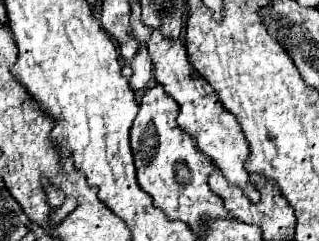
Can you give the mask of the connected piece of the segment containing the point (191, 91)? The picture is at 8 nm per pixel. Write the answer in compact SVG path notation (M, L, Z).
M154 31L148 41L148 51L150 51L152 63L154 63L154 75L156 75L158 83L180 105L178 125L182 127L182 131L186 131L196 141L198 151L202 151L206 157L210 157L214 161L214 165L222 171L222 175L232 185L238 185L252 203L258 203L260 195L254 189L254 185L250 183L248 173L244 169L244 163L250 155L246 137L242 135L236 117L222 107L222 103L218 101L210 83L206 83L206 79L202 79L198 75L192 75L194 71L188 63L186 47L182 45L182 41L170 41L160 31Z

